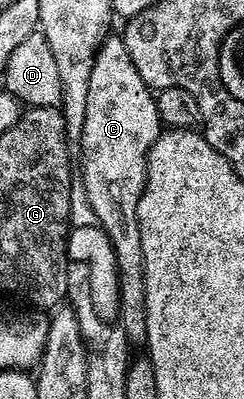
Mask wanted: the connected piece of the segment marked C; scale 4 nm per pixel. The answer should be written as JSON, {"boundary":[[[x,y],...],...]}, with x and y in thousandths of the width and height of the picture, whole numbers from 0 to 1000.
{"boundary":[[[447,90],[430,95],[426,105],[410,115],[410,125],[398,130],[393,148],[385,150],[385,165],[373,173],[365,221],[352,238],[352,286],[348,311],[336,316],[332,336],[320,348],[320,363],[328,363],[328,396],[320,386],[320,446],[340,456],[352,476],[352,491],[365,494],[369,521],[381,524],[393,554],[414,574],[443,586],[451,612],[463,614],[467,642],[480,644],[480,682],[484,702],[492,704],[496,727],[496,762],[488,815],[504,817],[508,837],[525,845],[529,860],[574,862],[602,860],[607,835],[598,832],[598,702],[590,699],[590,644],[582,642],[582,591],[574,589],[574,574],[566,571],[566,501],[582,491],[590,479],[590,454],[598,451],[598,431],[607,429],[607,373],[639,358],[639,348],[656,343],[664,333],[664,308],[648,291],[648,271],[639,268],[639,238],[619,216],[598,211],[598,201],[582,201],[582,190],[566,190],[566,170],[549,170],[549,150],[533,150],[533,130],[516,130],[516,110],[504,93]]]}

